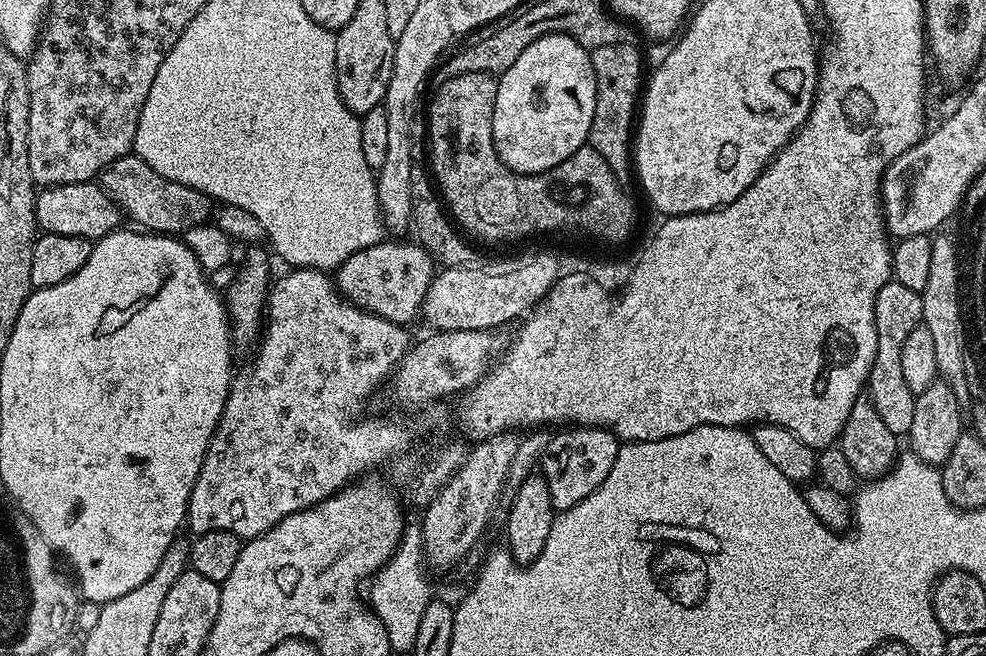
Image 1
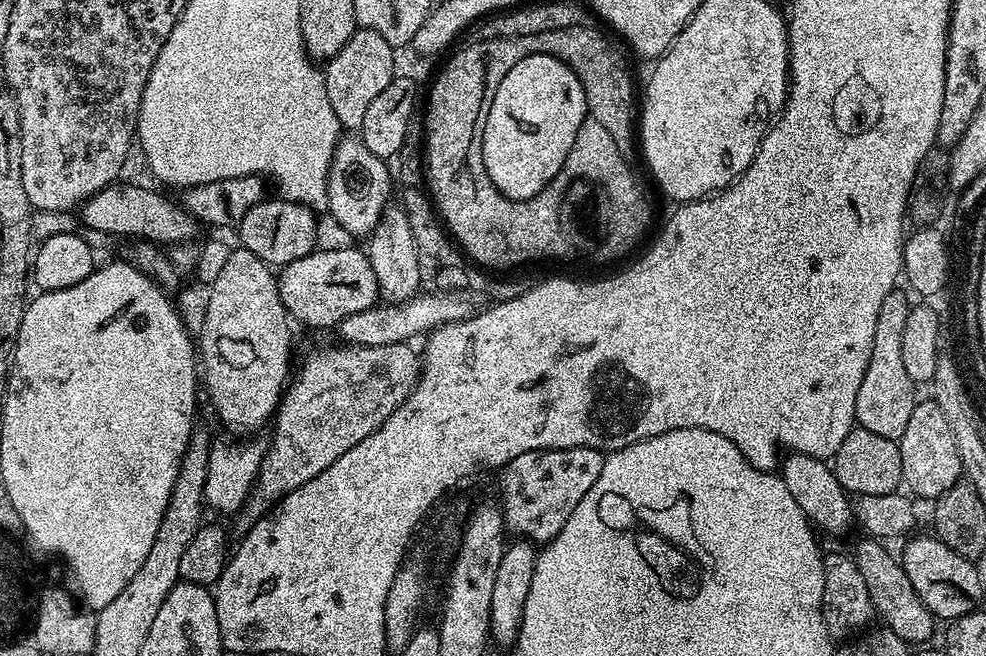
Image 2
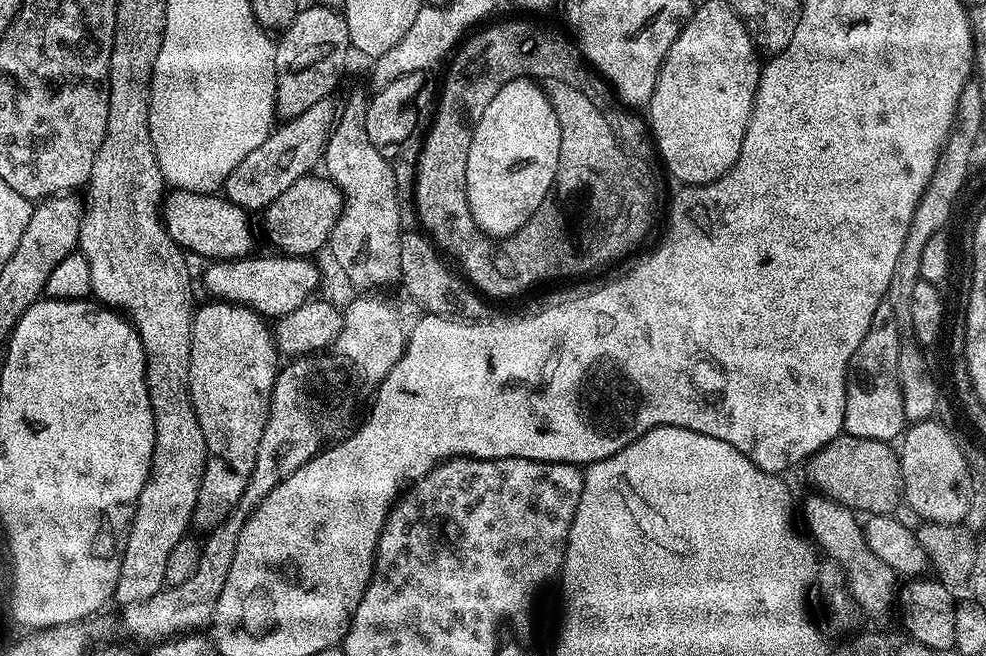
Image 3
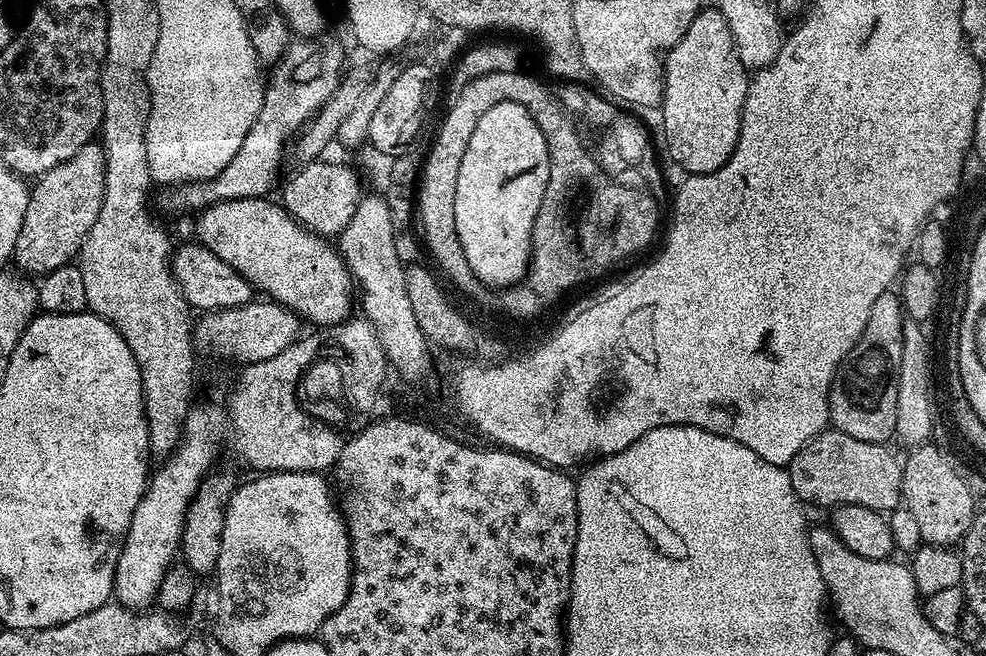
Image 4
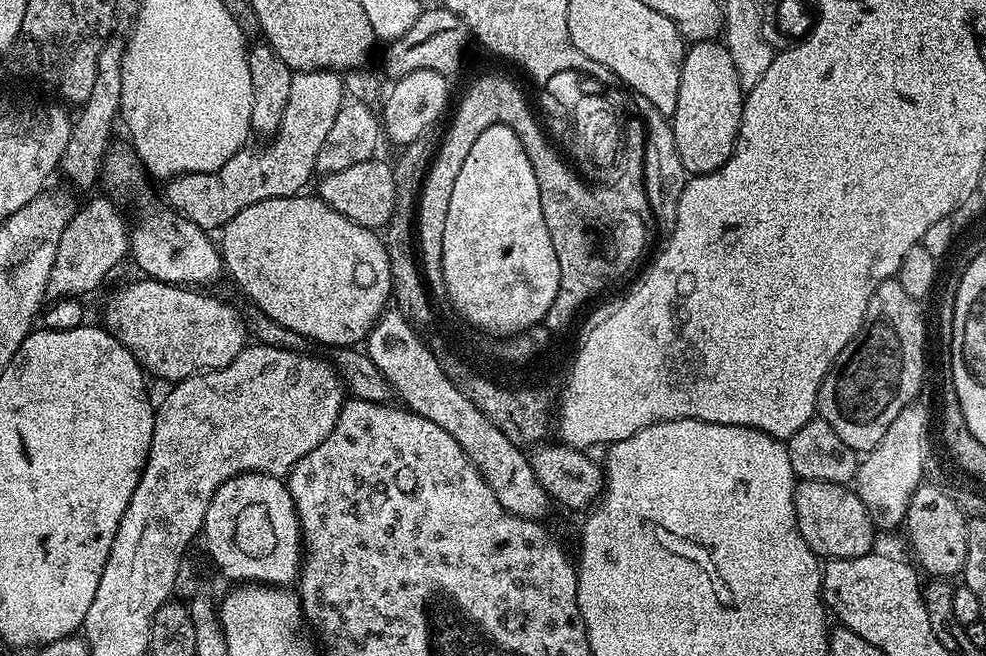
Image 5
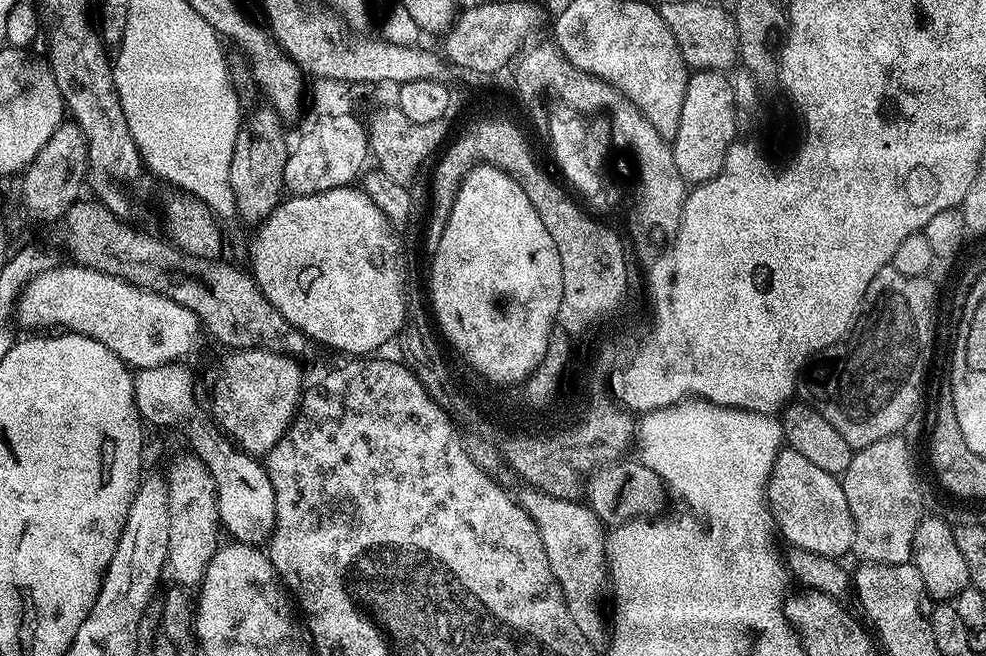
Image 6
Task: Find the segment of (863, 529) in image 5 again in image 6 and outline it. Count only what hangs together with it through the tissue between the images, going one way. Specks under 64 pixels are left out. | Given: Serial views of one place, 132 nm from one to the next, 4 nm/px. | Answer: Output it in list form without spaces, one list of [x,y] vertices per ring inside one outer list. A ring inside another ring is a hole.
[[[787,446],[780,449],[780,457],[774,462],[772,476],[768,479],[768,508],[776,520],[779,535],[783,539],[785,536],[793,544],[793,549],[835,558],[843,558],[847,552],[853,551],[856,527],[840,480],[834,474],[826,474],[826,470],[814,466],[814,462],[809,462],[804,455],[798,454],[798,450]]]

